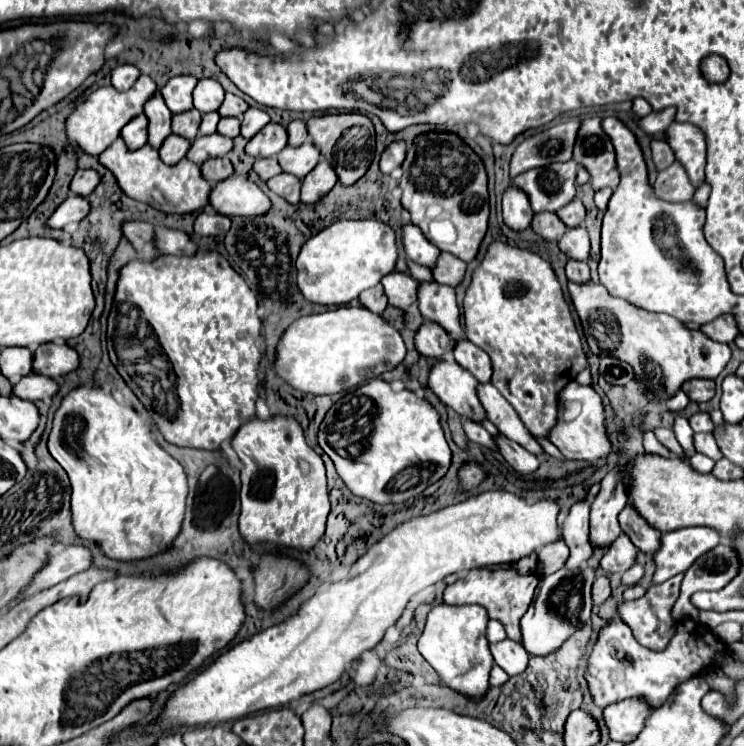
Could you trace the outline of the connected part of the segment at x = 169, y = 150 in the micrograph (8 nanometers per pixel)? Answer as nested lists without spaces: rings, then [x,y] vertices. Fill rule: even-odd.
[[[170,134],[170,136],[164,140],[162,148],[160,148],[160,158],[162,158],[162,162],[164,162],[164,164],[176,164],[176,162],[180,162],[182,158],[186,158],[188,146],[192,146],[188,140],[184,140],[184,138],[176,136],[176,134]]]

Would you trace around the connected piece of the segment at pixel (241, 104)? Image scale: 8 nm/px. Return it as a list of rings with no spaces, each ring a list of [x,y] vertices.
[[[226,94],[222,106],[218,108],[218,114],[220,116],[236,116],[236,118],[240,118],[246,110],[248,110],[248,104],[242,98],[238,98],[234,94]]]

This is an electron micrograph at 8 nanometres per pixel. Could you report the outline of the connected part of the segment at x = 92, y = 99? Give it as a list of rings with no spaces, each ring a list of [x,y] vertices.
[[[140,74],[136,84],[126,92],[116,92],[116,88],[98,88],[94,90],[76,110],[68,116],[68,138],[70,142],[78,144],[88,154],[102,154],[118,136],[120,130],[134,118],[144,112],[144,104],[158,92],[156,82],[146,74]]]

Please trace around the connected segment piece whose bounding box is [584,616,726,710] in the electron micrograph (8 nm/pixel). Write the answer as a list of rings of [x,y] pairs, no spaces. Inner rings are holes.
[[[616,616],[600,628],[592,654],[588,658],[588,670],[584,678],[588,682],[594,704],[600,708],[610,706],[612,702],[622,702],[626,698],[642,698],[654,710],[668,700],[668,696],[680,686],[680,682],[686,682],[686,678],[694,678],[706,668],[714,666],[716,656],[722,652],[726,652],[726,646],[704,626],[698,624],[696,636],[694,620],[676,624],[676,634],[662,652],[646,650],[635,640],[622,618]]]

